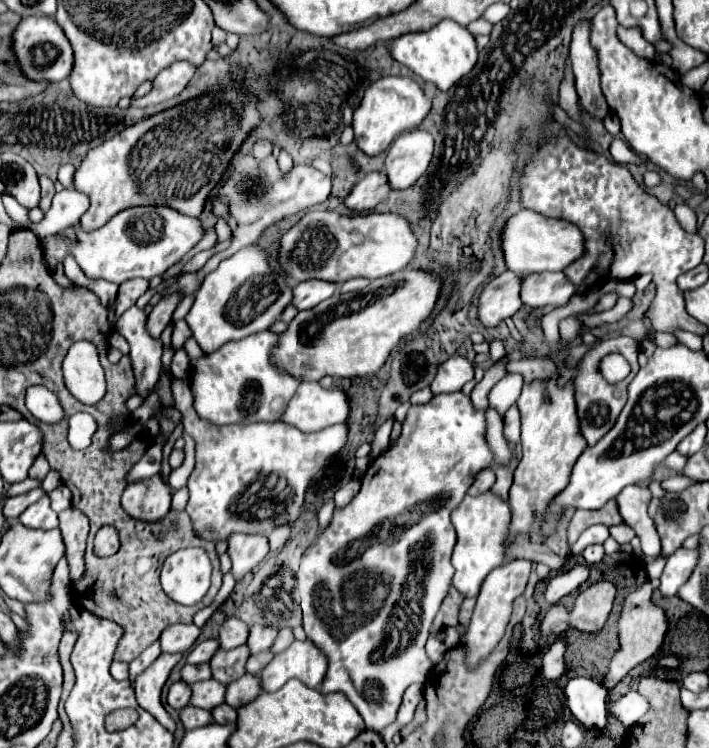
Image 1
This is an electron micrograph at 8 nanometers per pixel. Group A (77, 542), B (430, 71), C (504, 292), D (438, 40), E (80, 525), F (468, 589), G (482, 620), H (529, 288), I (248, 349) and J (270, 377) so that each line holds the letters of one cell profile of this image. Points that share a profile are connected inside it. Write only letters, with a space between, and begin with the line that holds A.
A E
B D
C
F
G
H
I J

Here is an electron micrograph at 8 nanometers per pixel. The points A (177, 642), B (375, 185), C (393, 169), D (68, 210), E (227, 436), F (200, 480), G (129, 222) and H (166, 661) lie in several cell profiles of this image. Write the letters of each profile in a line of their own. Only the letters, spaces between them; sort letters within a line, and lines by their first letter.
A
B
C
D
E F
G
H

